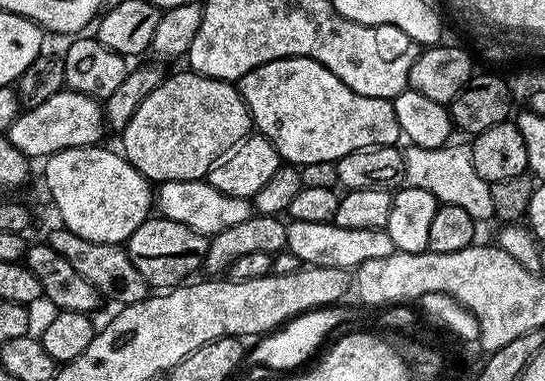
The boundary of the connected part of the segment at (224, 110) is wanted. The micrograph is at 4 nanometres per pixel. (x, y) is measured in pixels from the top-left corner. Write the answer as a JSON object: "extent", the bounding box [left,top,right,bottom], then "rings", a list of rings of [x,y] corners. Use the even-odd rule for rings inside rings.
{"extent":[120,70,252,182],"rings":[[[183,70],[178,72],[175,76],[167,75],[160,86],[156,86],[156,90],[152,90],[152,94],[148,94],[148,98],[144,98],[144,102],[140,102],[140,106],[132,114],[132,118],[128,122],[128,126],[120,134],[122,140],[122,147],[120,152],[125,156],[128,163],[130,163],[136,170],[140,170],[140,174],[144,174],[147,180],[151,182],[161,182],[164,180],[200,180],[209,173],[210,169],[215,164],[219,163],[231,150],[238,147],[247,136],[251,135],[252,121],[250,118],[250,111],[244,102],[242,93],[238,91],[237,87],[231,81],[217,80],[216,78],[208,78],[202,76],[198,72]]]}

